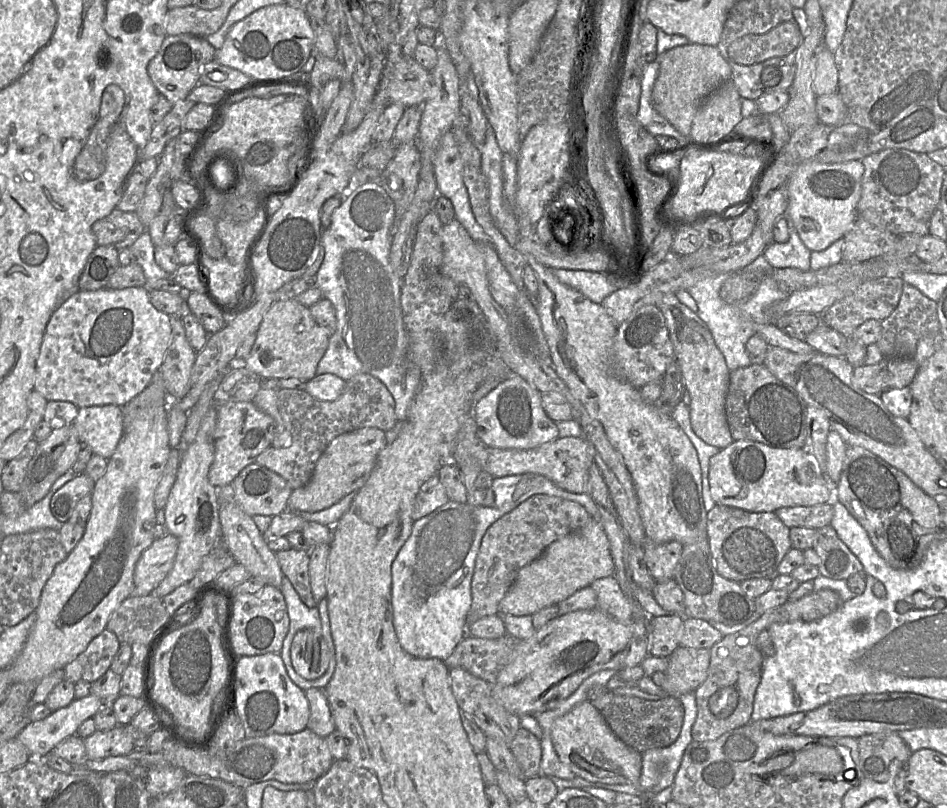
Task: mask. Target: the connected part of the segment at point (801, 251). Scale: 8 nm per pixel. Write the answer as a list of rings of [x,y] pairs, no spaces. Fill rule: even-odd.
[[[785,211],[789,229],[789,240],[786,243],[772,242],[764,250],[764,257],[774,269],[796,268],[802,271],[810,270],[811,251],[801,241],[792,220]]]

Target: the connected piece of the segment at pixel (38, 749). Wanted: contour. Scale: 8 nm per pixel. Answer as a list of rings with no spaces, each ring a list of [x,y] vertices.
[[[90,694],[82,699],[75,698],[68,706],[58,709],[56,711],[52,711],[51,714],[39,721],[29,722],[19,733],[18,739],[20,742],[27,748],[30,759],[39,760],[53,752],[53,749],[65,738],[77,734],[78,727],[89,718],[93,718],[95,714],[101,709],[103,705],[111,705],[105,704],[99,697],[94,694]]]

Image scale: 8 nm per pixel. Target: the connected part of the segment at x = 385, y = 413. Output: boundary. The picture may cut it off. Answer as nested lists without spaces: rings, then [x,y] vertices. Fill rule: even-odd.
[[[369,374],[353,376],[335,401],[318,400],[304,389],[284,388],[278,391],[277,405],[284,426],[291,435],[291,443],[283,448],[269,446],[258,455],[256,462],[283,477],[292,490],[310,481],[317,461],[335,437],[366,427],[387,432],[399,424],[391,393],[380,380]]]

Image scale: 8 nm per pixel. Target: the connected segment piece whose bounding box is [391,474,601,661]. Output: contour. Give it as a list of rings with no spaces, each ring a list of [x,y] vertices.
[[[518,474],[493,478],[492,506],[471,506],[449,500],[432,513],[412,524],[411,534],[392,563],[393,625],[401,647],[417,658],[446,660],[456,646],[468,634],[466,616],[471,607],[471,581],[482,538],[487,529],[503,515],[509,513],[528,498],[544,494],[575,501],[581,504],[591,517],[601,522],[601,514],[588,493],[573,493],[564,490],[548,478],[538,474]]]

